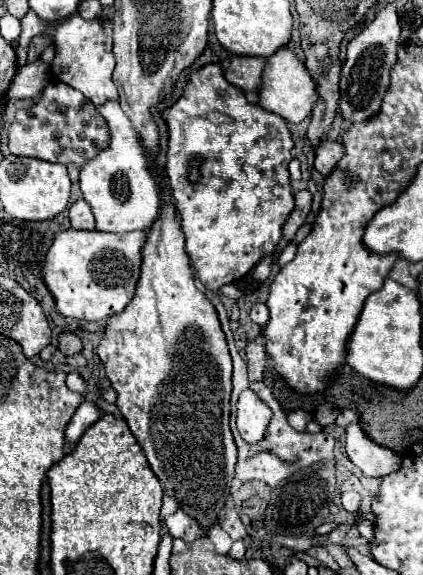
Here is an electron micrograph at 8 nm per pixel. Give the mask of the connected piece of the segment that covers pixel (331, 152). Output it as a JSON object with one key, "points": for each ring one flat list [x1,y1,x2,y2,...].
{"points":[[321,139,315,147,315,169,325,177,331,173,333,165,343,157,343,145,339,141]]}

